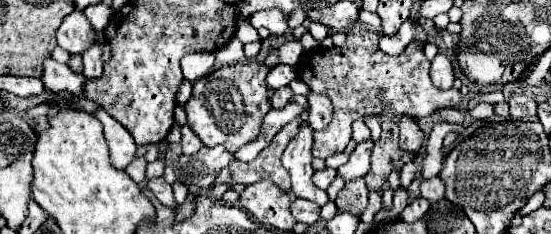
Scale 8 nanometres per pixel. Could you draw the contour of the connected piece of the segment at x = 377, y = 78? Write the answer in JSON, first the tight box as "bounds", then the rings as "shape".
{"bounds":[297,26,460,159],"shape":[[[354,26],[346,31],[346,43],[332,49],[314,49],[308,51],[300,61],[297,73],[310,91],[326,95],[334,105],[334,119],[324,131],[314,133],[314,155],[326,159],[334,153],[346,149],[352,129],[350,125],[358,117],[428,117],[436,109],[460,107],[460,91],[448,89],[440,91],[432,85],[428,77],[428,59],[416,43],[410,43],[402,55],[386,55],[378,47],[379,36],[368,29]]]}

